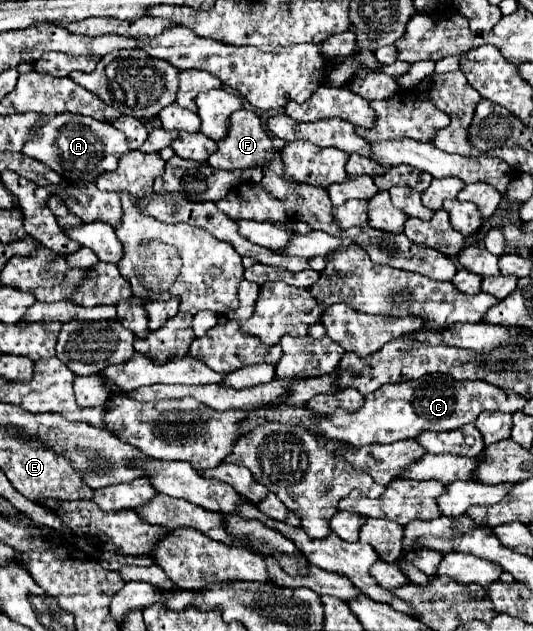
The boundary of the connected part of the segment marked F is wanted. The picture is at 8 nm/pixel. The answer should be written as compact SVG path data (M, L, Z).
M241 108L231 116L229 134L219 142L217 152L209 156L207 164L217 170L247 170L251 166L263 168L273 156L271 138L259 118L255 112Z

